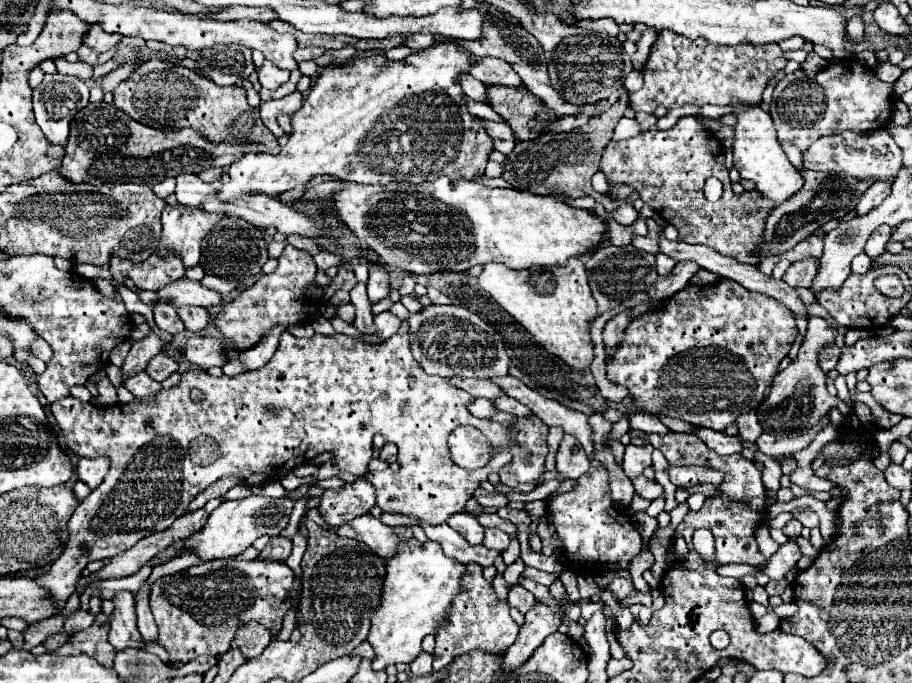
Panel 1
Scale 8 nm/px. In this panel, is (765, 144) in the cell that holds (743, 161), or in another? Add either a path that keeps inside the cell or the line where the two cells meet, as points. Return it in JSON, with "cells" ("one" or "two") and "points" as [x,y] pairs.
{"cells":"one","points":[[754,151]]}

